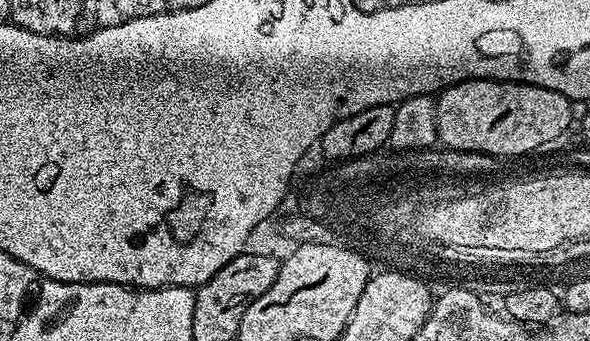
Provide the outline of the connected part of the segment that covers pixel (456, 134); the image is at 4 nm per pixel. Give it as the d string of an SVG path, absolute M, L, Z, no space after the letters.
M472 78L468 82L459 82L456 86L447 86L439 91L436 98L436 137L441 147L449 150L468 151L470 153L492 154L499 160L516 158L519 154L528 154L539 146L548 146L556 142L573 125L572 103L566 96L550 88L538 88L525 82L495 82L492 78Z

